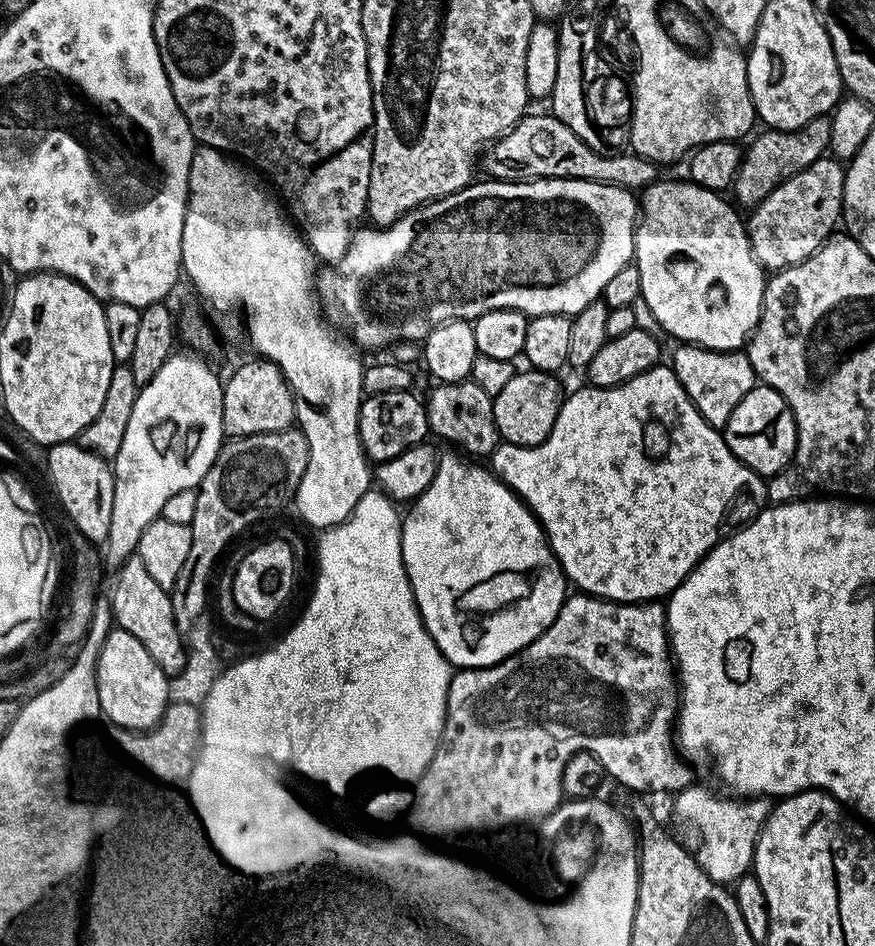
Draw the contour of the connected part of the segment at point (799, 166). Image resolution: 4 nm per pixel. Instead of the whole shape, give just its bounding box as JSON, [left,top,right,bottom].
[732,115,831,208]

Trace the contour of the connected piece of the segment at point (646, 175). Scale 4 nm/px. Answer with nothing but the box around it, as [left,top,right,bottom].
[482,114,658,190]

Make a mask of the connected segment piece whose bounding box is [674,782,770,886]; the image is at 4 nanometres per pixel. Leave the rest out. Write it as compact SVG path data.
M693 782L688 788L675 793L676 812L696 831L700 841L694 847L696 861L703 866L719 884L735 885L742 876L749 875L752 859L756 853L756 839L768 820L770 804L764 798L731 798L715 796L700 782Z

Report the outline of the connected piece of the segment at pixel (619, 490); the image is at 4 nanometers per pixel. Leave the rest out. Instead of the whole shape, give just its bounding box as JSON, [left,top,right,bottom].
[491,367,758,604]

